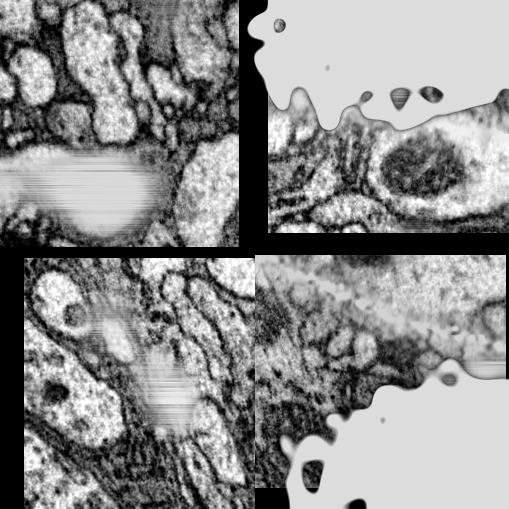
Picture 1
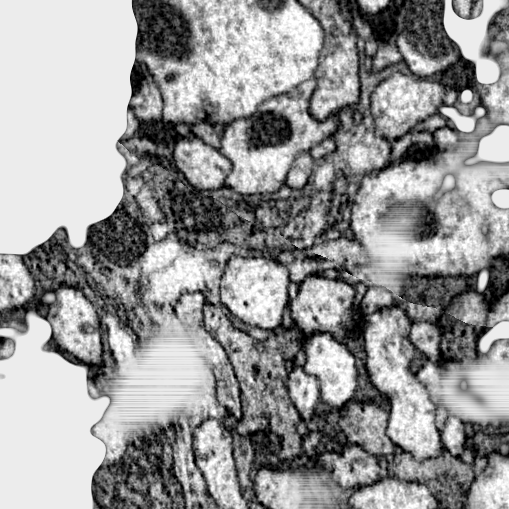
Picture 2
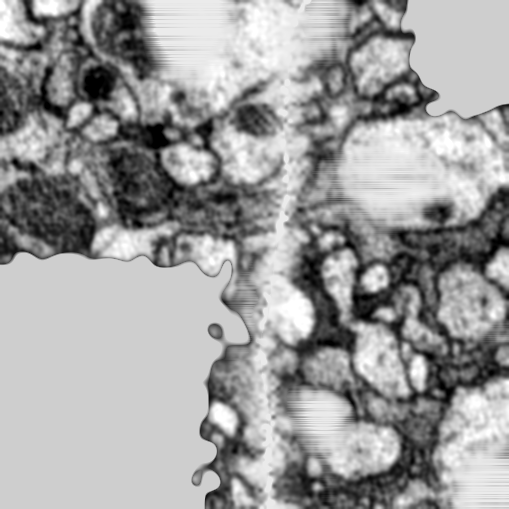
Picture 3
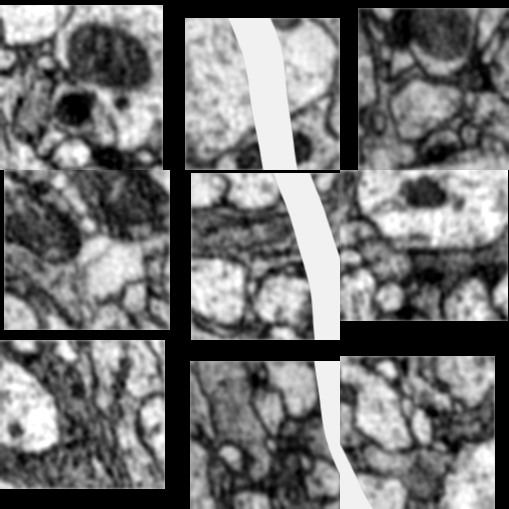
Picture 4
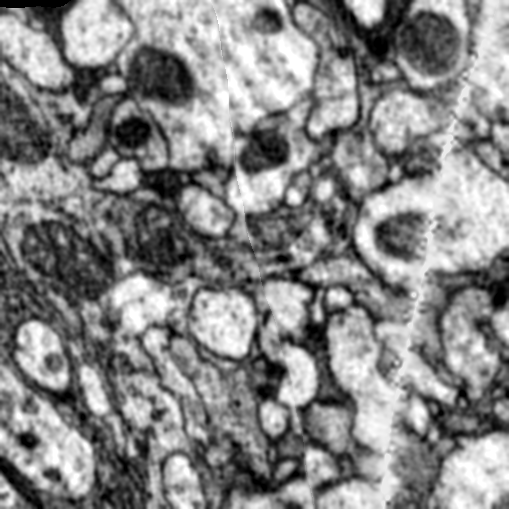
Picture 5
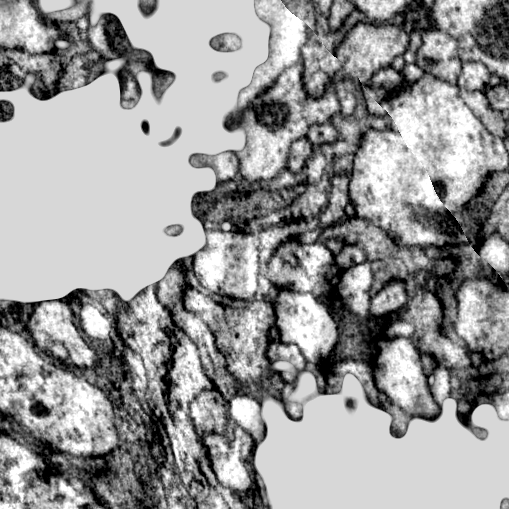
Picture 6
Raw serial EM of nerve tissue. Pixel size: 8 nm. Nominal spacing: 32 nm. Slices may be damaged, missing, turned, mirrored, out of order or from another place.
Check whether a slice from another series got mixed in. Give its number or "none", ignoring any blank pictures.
none

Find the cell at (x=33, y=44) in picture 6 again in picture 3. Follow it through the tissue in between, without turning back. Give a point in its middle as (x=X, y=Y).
(x=2, y=13)

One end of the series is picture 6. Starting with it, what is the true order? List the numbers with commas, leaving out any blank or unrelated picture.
6, 3, 4, 2, 5, 1

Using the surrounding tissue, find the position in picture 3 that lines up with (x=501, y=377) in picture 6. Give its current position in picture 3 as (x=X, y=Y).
(x=480, y=366)

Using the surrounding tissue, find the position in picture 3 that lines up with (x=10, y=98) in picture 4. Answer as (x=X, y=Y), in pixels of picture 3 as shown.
(x=38, y=72)

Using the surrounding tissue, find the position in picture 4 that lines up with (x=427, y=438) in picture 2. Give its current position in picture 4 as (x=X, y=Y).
(x=395, y=429)

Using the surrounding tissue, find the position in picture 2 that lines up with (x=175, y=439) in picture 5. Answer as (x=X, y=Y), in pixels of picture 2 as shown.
(x=205, y=407)

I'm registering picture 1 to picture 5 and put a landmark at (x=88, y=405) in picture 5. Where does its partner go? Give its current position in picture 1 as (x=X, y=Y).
(x=113, y=354)

